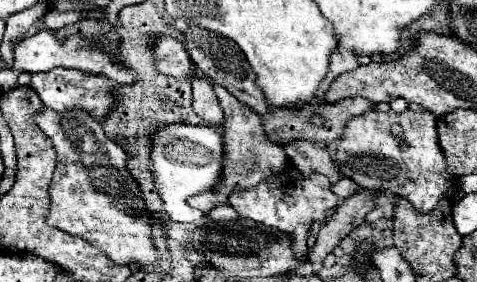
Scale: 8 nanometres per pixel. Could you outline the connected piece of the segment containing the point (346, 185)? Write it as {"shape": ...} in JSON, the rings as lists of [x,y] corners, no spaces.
{"shape":[[[343,177],[343,179],[341,179],[341,181],[337,181],[335,185],[331,185],[331,191],[333,191],[337,197],[347,199],[351,193],[357,193],[357,191],[359,191],[359,185],[355,185],[355,181],[351,181],[351,179]]]}

